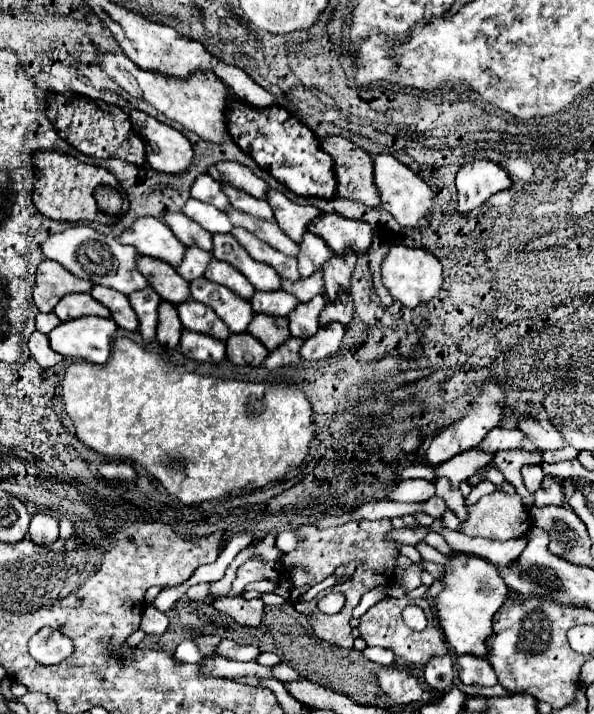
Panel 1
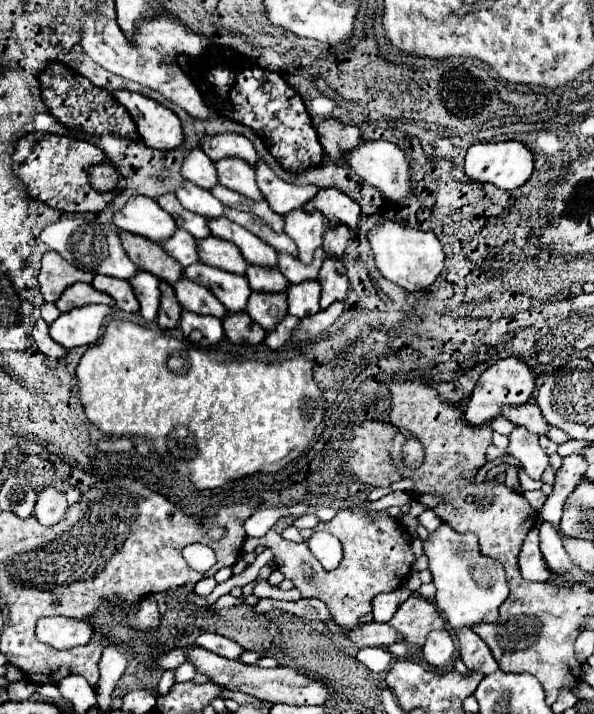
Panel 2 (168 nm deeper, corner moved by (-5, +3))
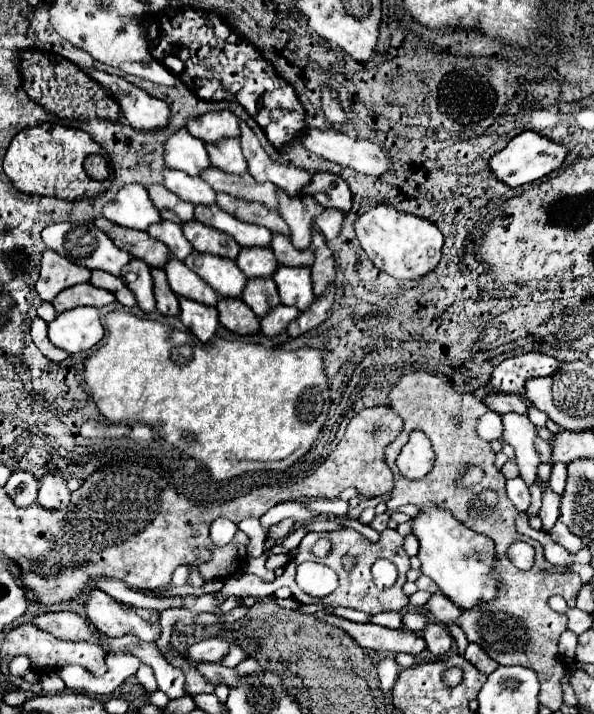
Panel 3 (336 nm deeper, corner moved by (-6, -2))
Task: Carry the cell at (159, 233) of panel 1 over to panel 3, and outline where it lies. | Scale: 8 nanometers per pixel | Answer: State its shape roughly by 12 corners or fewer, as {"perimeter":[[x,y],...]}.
{"perimeter":[[122,187],[106,203],[104,217],[146,231],[162,221],[148,191]]}

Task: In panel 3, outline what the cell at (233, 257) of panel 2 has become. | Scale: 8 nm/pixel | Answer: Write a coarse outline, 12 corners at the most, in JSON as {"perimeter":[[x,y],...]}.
{"perimeter":[[184,223],[186,239],[200,253],[238,257],[238,243],[214,227]]}

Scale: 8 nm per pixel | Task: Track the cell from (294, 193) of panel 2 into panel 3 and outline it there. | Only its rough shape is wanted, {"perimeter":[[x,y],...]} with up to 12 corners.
{"perimeter":[[240,121],[240,145],[256,181],[298,195],[312,173],[278,163]]}

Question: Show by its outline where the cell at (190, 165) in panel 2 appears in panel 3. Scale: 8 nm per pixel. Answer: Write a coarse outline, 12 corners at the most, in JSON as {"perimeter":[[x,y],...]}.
{"perimeter":[[184,127],[166,139],[166,167],[200,175],[204,143]]}

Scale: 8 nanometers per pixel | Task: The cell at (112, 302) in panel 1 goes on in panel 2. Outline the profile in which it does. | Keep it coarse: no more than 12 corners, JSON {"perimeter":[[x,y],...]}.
{"perimeter":[[97,274],[91,284],[123,312],[139,312],[127,280]]}

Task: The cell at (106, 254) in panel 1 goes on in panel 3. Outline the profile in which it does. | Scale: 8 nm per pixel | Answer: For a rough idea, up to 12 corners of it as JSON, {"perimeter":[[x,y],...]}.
{"perimeter":[[54,223],[48,249],[120,275],[130,255],[94,223]]}

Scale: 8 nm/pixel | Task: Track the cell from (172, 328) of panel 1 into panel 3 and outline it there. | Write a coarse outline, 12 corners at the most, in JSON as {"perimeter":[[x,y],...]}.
{"perimeter":[[152,269],[156,309],[178,315],[178,295],[170,291],[164,269]]}

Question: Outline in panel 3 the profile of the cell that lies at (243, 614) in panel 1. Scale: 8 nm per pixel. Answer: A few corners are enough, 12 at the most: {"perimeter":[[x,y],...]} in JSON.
{"perimeter":[[316,613],[344,629],[360,647],[418,655],[424,639],[408,629],[352,623]]}

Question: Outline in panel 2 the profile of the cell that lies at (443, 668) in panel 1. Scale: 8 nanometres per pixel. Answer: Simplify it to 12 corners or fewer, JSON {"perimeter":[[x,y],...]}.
{"perimeter":[[433,630],[423,656],[437,670],[449,668],[455,642],[447,630]]}

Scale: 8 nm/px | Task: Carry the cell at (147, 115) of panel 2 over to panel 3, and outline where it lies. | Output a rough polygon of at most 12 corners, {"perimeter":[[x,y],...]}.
{"perimeter":[[88,69],[142,131],[168,123],[164,101],[124,77]]}

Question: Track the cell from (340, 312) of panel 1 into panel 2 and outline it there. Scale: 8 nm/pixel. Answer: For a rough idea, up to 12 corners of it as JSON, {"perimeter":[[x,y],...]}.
{"perimeter":[[327,258],[317,280],[321,310],[347,300],[349,280],[341,260]]}

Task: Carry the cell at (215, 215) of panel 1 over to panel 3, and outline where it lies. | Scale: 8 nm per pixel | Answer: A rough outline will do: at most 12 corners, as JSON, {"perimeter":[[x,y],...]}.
{"perimeter":[[164,169],[164,187],[194,205],[214,205],[214,189],[198,175]]}

